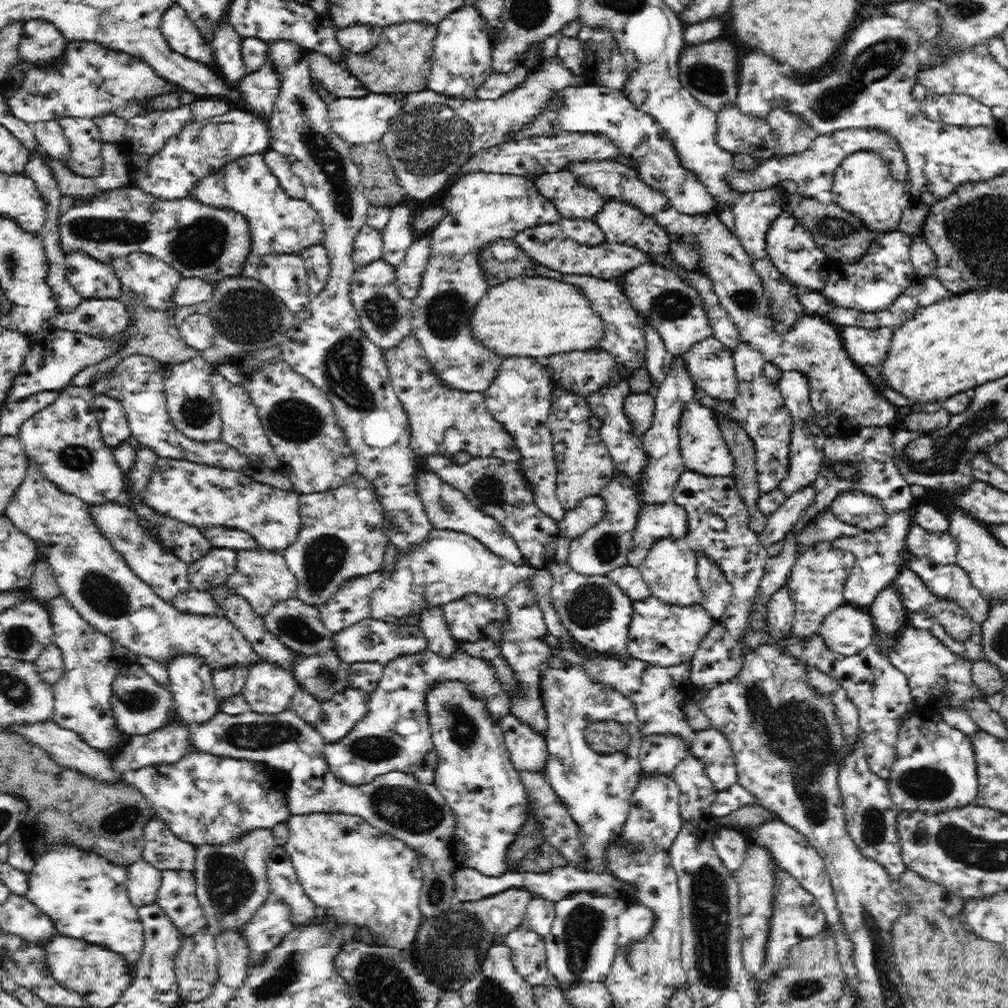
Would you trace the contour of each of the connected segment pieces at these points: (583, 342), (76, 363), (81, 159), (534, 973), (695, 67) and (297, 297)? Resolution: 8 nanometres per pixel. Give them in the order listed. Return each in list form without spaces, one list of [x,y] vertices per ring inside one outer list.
[[[535,275],[506,279],[490,286],[477,302],[470,316],[470,326],[474,338],[504,358],[537,359],[599,348],[604,334],[602,319],[578,287]]]
[[[133,322],[131,327],[122,330],[120,334],[116,334],[114,338],[110,339],[94,338],[92,335],[82,332],[78,334],[78,331],[48,329],[48,327],[38,330],[32,335],[28,334],[30,353],[26,356],[19,374],[15,376],[14,385],[3,404],[6,405],[10,401],[25,401],[32,394],[52,392],[52,390],[62,392],[70,386],[70,382],[74,380],[74,376],[78,372],[82,372],[88,366],[98,365],[102,360],[116,354],[119,348],[124,348],[133,333],[132,330]]]
[[[62,117],[54,123],[60,125],[71,149],[66,167],[84,177],[101,175],[101,151],[105,142],[93,119]]]
[[[522,924],[504,936],[504,941],[510,947],[514,969],[525,982],[528,982],[532,986],[556,985],[554,975],[550,973],[548,968],[545,942],[542,936],[532,931],[532,929],[527,928],[525,924]]]
[[[714,39],[697,45],[685,45],[681,52],[680,62],[681,85],[692,93],[706,108],[714,112],[735,106],[740,85],[740,70],[738,70],[738,52],[726,40]]]
[[[270,252],[262,256],[258,280],[293,313],[300,312],[312,299],[308,279],[307,268],[300,254]]]

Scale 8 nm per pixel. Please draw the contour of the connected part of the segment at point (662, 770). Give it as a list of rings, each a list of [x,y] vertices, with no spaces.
[[[661,734],[641,738],[640,757],[643,772],[652,774],[666,774],[678,766],[682,758],[690,755],[688,745],[684,745],[682,737]]]

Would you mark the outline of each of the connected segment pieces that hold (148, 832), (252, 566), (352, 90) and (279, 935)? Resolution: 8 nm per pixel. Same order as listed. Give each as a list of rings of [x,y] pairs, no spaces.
[[[158,817],[149,818],[145,826],[142,858],[145,862],[164,870],[195,870],[195,852],[192,844],[180,840]]]
[[[258,548],[237,551],[236,572],[228,577],[225,585],[228,586],[230,593],[248,601],[258,616],[264,617],[276,602],[295,598],[298,581],[288,568],[283,553]]]
[[[311,51],[307,55],[307,61],[309,64],[311,80],[313,82],[321,82],[321,86],[325,86],[325,89],[329,90],[329,93],[333,94],[333,96],[337,96],[337,98],[360,98],[361,96],[366,96],[368,93],[374,93],[366,90],[362,82],[354,75],[350,74],[342,64],[335,63],[325,54]]]
[[[270,897],[260,910],[240,930],[246,939],[249,966],[261,965],[265,954],[277,947],[294,928],[291,907]]]

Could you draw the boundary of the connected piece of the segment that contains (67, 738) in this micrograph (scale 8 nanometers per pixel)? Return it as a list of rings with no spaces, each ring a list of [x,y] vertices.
[[[52,718],[46,722],[23,723],[20,726],[10,726],[6,730],[14,731],[27,741],[40,745],[59,765],[71,768],[74,771],[85,774],[90,778],[101,779],[102,782],[123,782],[125,778],[118,771],[112,769],[112,763],[108,756],[94,750],[94,747],[88,746],[73,730],[66,730],[65,727],[58,726]]]

